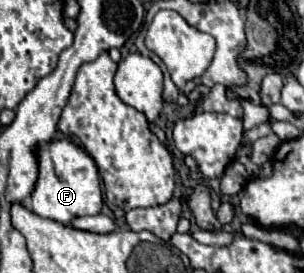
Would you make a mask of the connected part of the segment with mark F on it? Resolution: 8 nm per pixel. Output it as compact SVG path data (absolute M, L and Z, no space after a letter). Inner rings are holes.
M69 139L39 145L39 179L31 195L31 211L57 223L71 223L75 217L101 213L101 207L103 193L95 161Z

